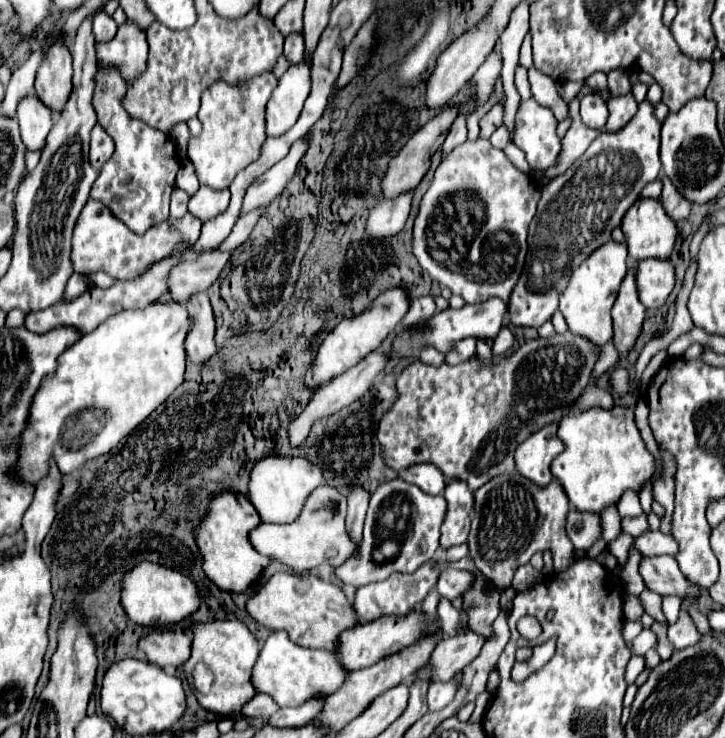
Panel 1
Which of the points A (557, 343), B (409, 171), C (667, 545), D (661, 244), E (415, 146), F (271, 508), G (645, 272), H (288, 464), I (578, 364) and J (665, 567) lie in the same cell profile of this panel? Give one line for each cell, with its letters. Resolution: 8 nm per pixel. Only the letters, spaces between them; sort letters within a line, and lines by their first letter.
A I
B E
C
D
F H
G
J

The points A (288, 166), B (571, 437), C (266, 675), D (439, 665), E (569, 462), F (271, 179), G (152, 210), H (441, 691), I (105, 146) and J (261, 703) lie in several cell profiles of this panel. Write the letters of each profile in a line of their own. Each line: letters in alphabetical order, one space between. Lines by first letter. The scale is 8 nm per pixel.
A F
B E
C
D
G
H
I
J

